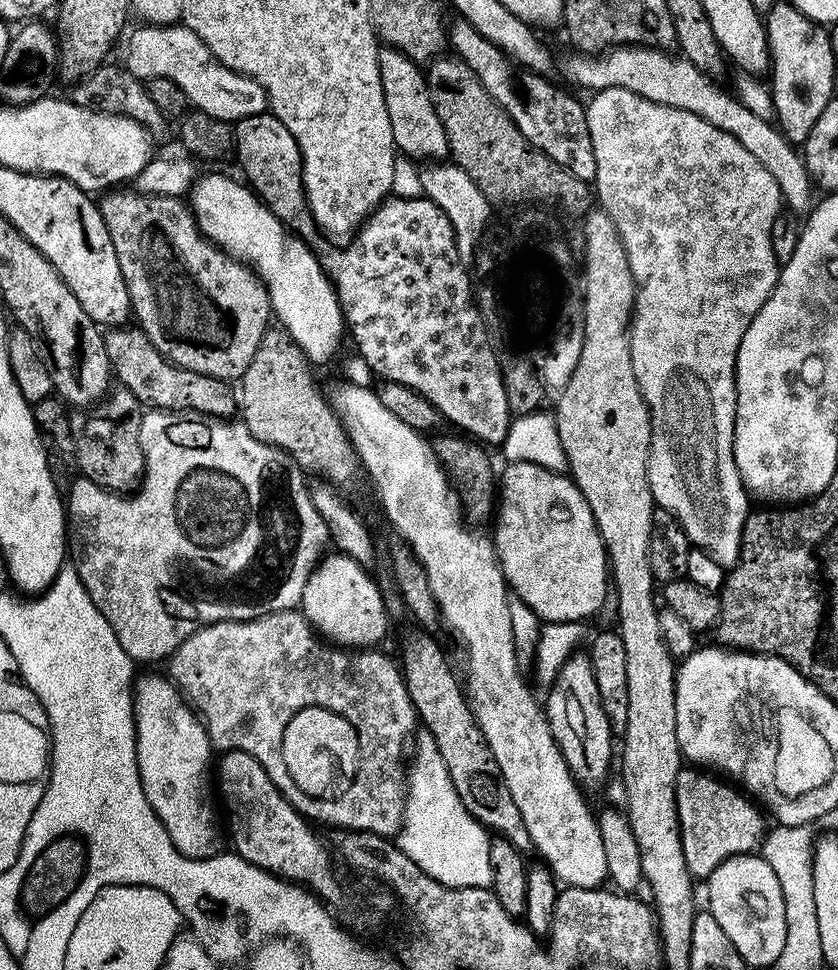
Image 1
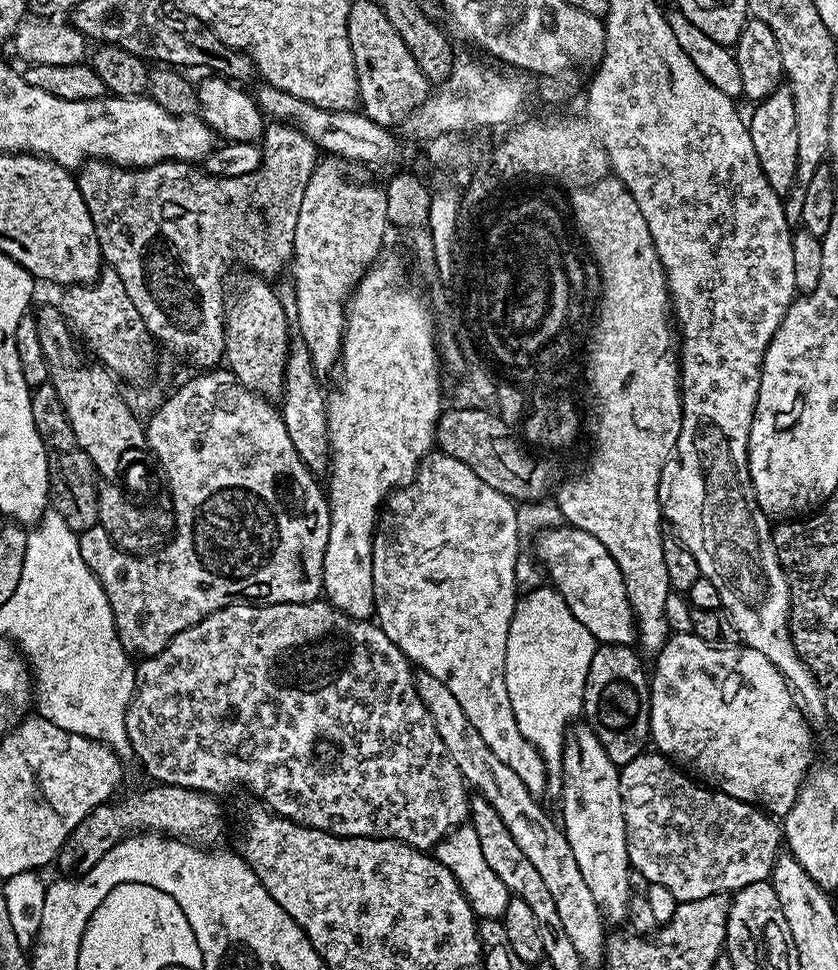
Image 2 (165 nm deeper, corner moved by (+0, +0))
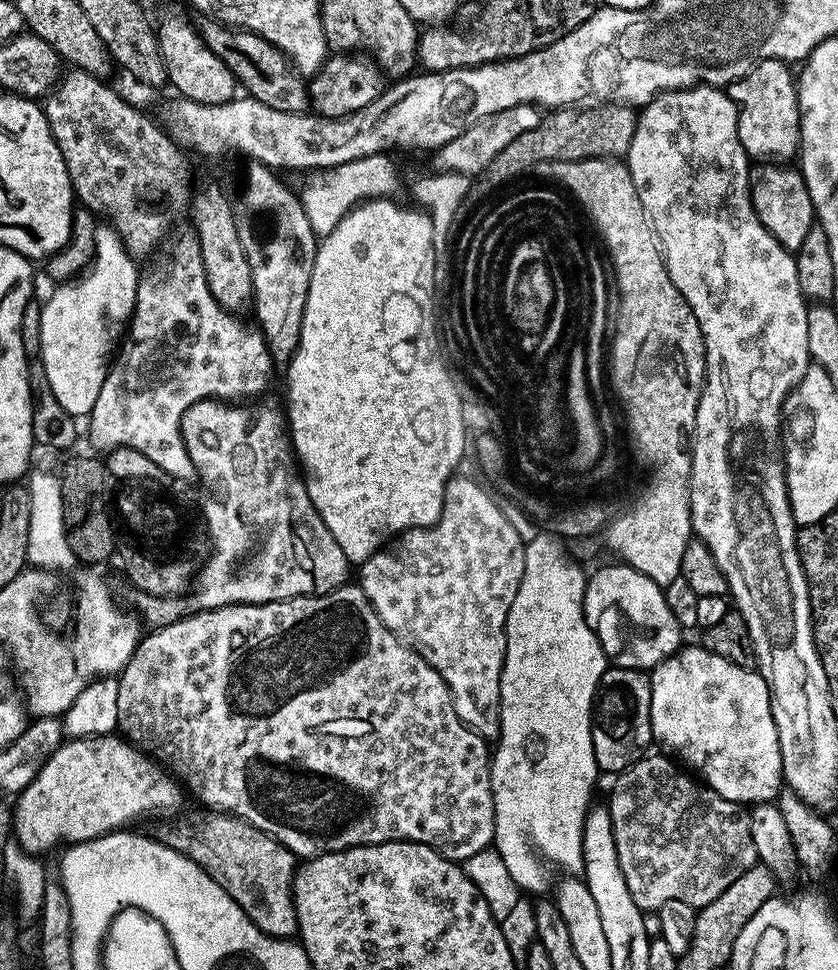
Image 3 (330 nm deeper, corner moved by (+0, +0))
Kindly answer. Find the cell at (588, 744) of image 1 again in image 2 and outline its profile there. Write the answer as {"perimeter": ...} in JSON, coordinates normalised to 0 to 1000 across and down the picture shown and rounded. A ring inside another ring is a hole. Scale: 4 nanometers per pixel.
{"perimeter":[[[687,744],[679,749],[673,761],[673,780],[668,795],[671,807],[666,813],[669,841],[667,844],[680,868],[680,876],[685,876],[690,897],[695,897],[695,905],[699,905],[699,913],[704,913],[704,922],[709,922],[709,930],[714,930],[720,947],[726,951],[743,949],[749,943],[749,930],[757,916],[754,907],[749,904],[752,892],[747,872],[747,847],[742,839],[740,792],[728,786],[728,777],[723,777],[718,765],[714,765],[714,757],[709,757],[706,749],[700,744]]]}

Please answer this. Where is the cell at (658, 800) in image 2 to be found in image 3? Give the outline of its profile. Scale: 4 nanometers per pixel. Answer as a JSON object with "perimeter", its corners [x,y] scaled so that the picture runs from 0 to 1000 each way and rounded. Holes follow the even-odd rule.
{"perimeter":[[[770,778],[734,801],[730,822],[723,832],[730,844],[733,870],[737,876],[737,893],[747,905],[752,926],[765,938],[786,938],[795,930],[819,930],[834,938],[875,909],[885,905],[890,897],[903,891],[900,860],[895,860],[895,843],[884,830],[862,823],[834,803],[820,800],[815,791],[805,792],[796,778]]]}

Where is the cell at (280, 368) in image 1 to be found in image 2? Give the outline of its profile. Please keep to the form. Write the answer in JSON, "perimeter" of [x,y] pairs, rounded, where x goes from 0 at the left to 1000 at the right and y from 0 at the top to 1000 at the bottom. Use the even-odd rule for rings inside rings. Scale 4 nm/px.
{"perimeter":[[[304,282],[295,286],[297,289],[282,301],[282,306],[276,306],[270,318],[270,333],[267,343],[272,352],[267,358],[267,371],[271,382],[282,389],[282,393],[289,398],[294,398],[300,404],[305,404],[316,410],[338,409],[339,407],[339,378],[344,368],[344,357],[346,345],[344,346],[344,334],[346,327],[334,310],[334,302],[328,296],[323,297],[321,290],[314,285]]]}

